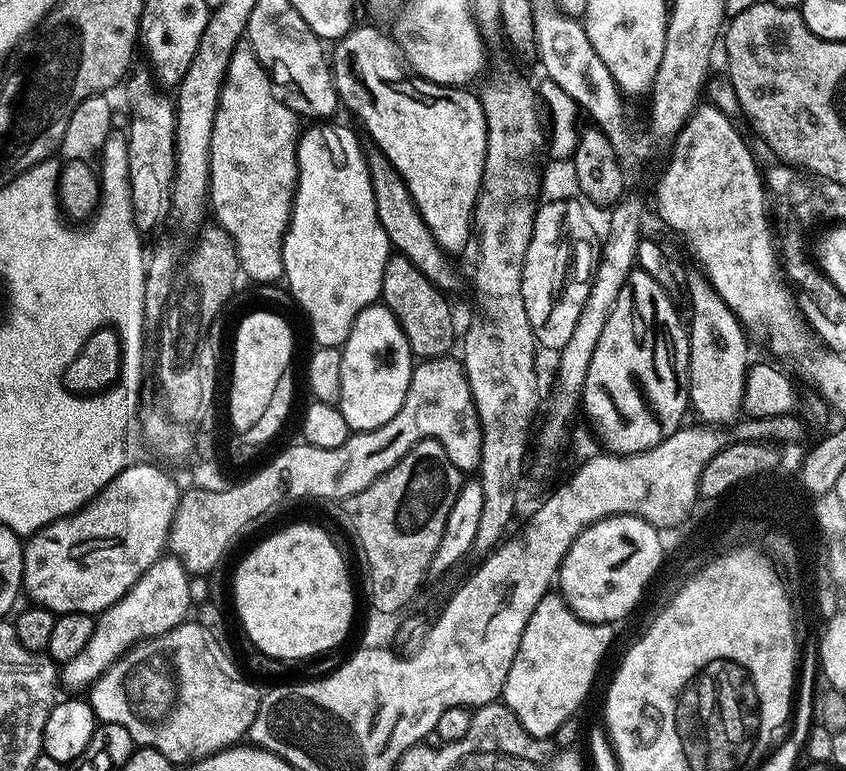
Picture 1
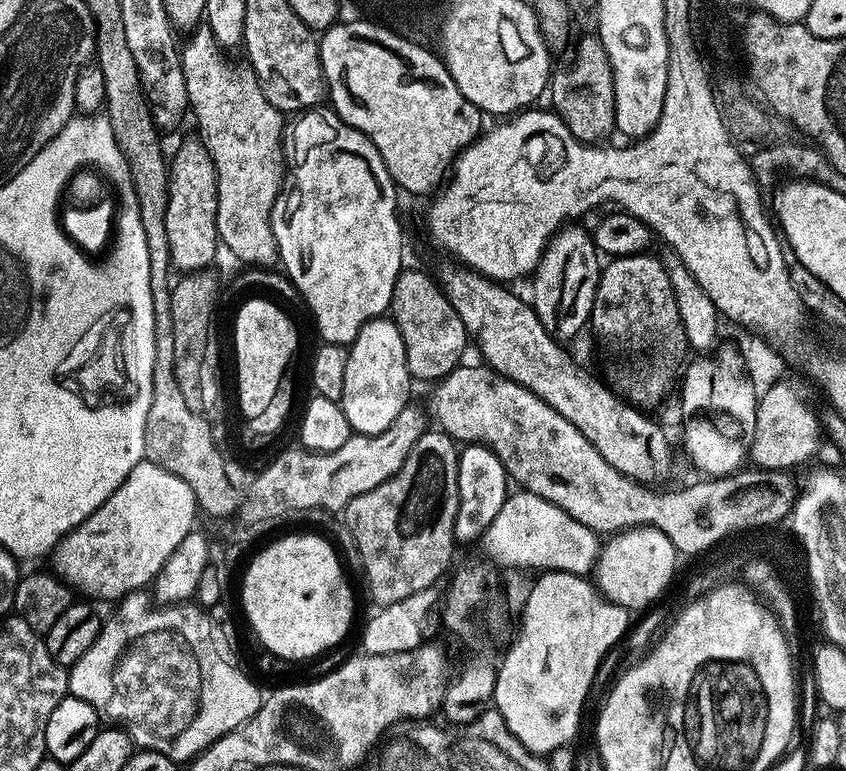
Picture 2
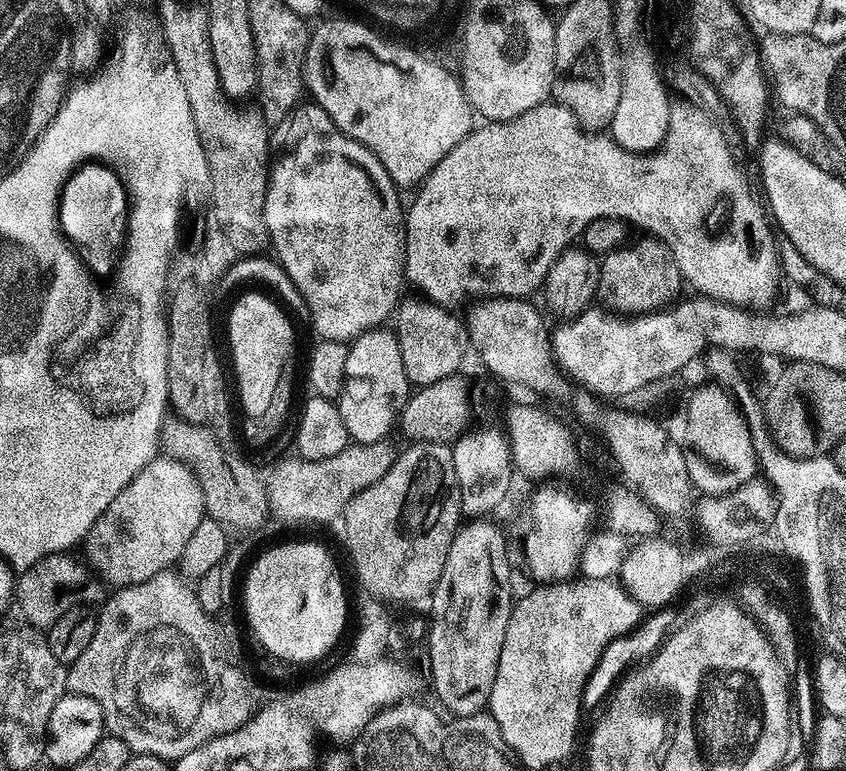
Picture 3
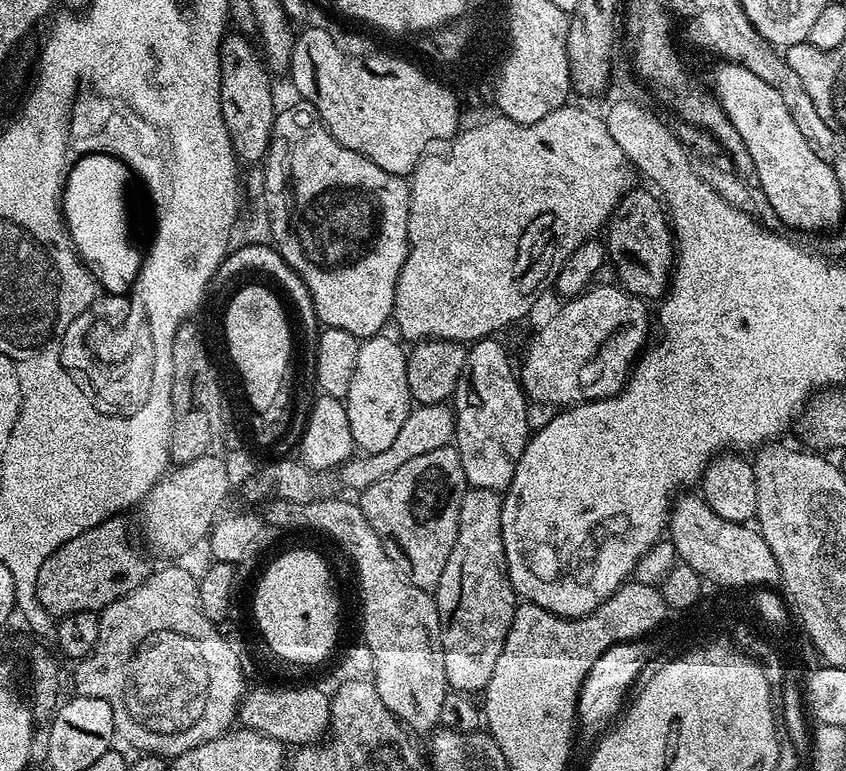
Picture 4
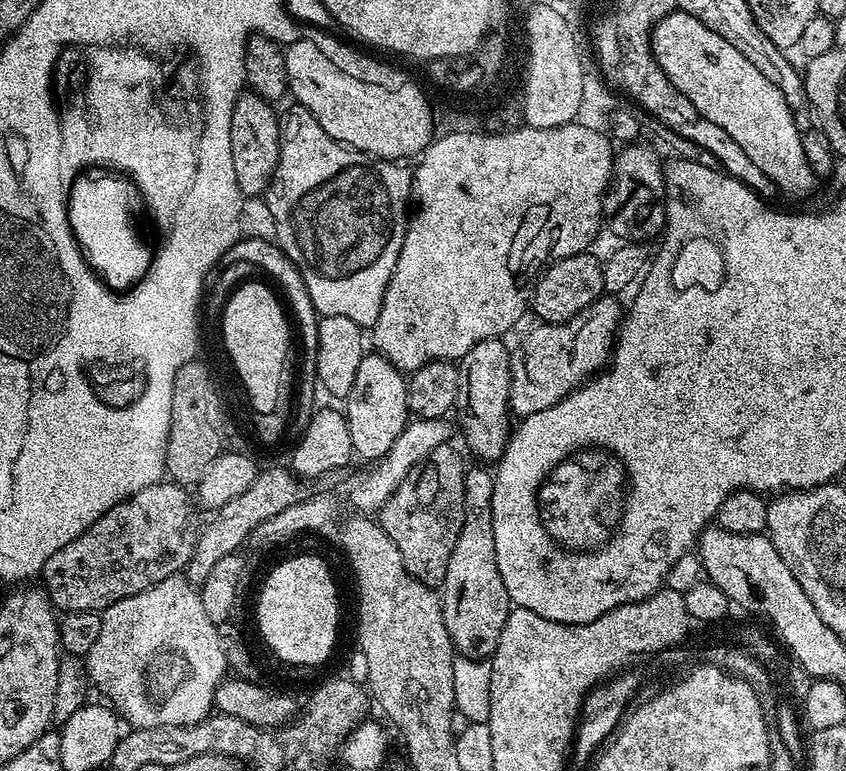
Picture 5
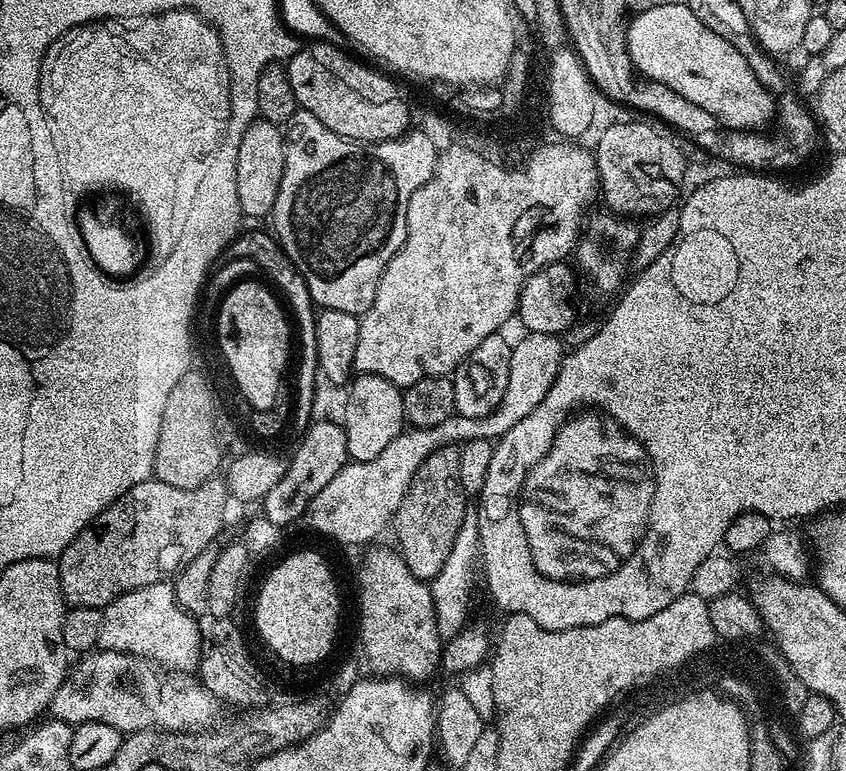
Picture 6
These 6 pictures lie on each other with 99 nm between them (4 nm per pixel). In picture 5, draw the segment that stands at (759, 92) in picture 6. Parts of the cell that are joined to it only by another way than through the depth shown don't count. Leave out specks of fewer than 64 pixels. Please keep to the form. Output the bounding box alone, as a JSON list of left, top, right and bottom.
[652,10,816,196]

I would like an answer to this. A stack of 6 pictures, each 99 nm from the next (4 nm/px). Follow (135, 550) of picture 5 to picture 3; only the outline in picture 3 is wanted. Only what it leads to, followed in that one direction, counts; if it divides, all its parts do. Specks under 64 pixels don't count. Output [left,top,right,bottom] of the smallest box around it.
[14,552,106,630]

